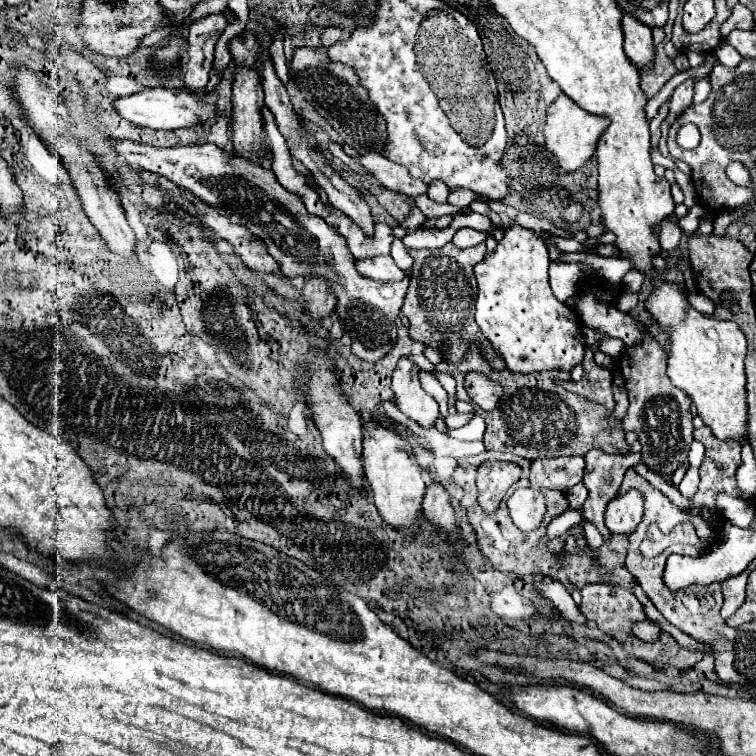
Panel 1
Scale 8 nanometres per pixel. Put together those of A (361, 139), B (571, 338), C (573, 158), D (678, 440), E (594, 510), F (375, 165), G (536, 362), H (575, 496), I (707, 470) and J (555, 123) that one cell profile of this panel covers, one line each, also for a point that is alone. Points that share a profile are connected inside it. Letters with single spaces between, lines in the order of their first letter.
A
B G
C J
D
E
F
H
I

